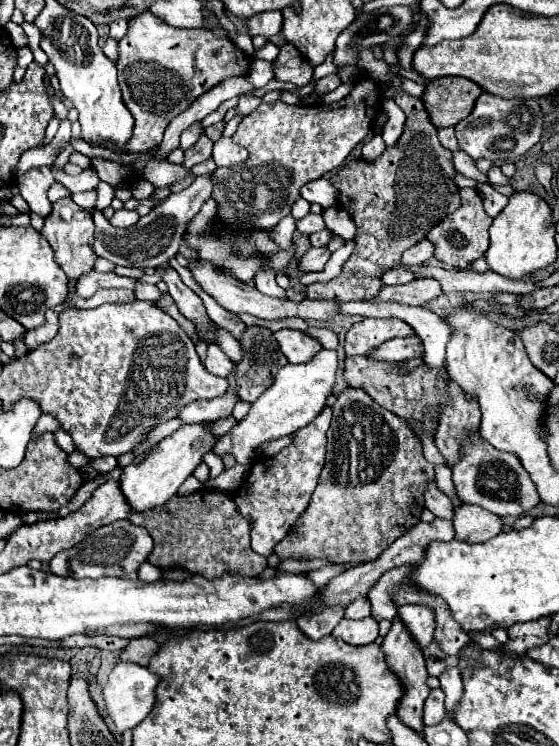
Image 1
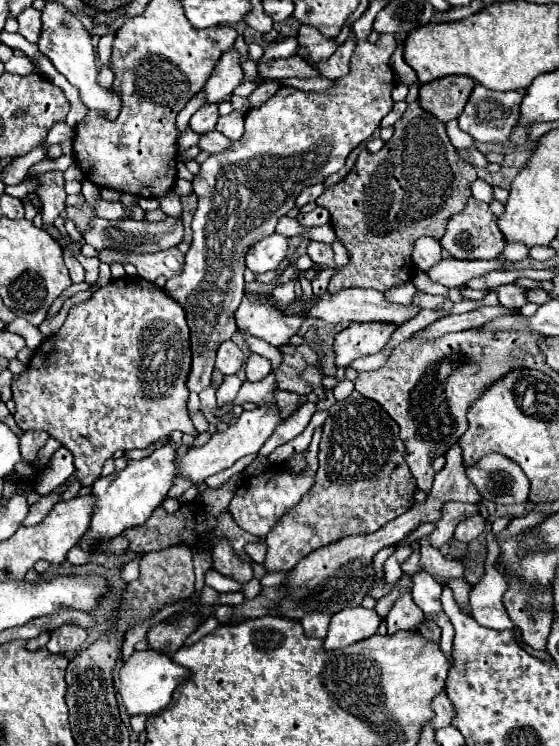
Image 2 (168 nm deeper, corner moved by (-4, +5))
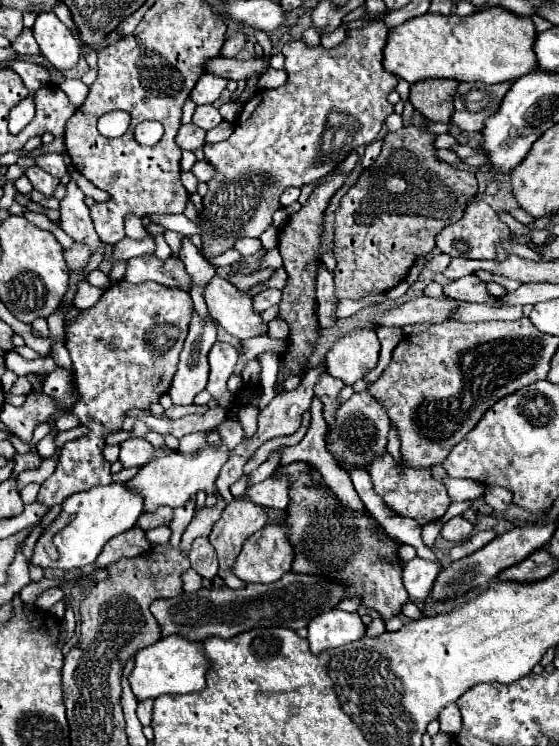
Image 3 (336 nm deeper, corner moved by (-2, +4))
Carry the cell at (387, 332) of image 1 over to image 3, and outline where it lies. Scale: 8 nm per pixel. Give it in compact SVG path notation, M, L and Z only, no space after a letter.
M354 330L340 338L326 354L326 370L344 384L354 384L370 372L380 354L380 342L374 330Z

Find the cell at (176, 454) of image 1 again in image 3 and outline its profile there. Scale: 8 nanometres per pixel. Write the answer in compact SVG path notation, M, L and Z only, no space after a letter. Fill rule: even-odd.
M112 482L108 486L100 486L100 488L92 488L88 492L74 494L62 502L60 516L36 540L34 552L30 556L30 564L40 566L42 570L46 570L46 568L72 570L72 568L88 566L102 552L104 544L112 536L118 536L118 534L130 530L136 524L140 514L142 514L142 498L134 496L134 492L128 492L126 484ZM62 518L66 520L64 528L62 528ZM48 534L50 534L50 544L46 546Z

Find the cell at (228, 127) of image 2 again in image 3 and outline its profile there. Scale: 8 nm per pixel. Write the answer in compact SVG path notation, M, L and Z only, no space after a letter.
M222 122L218 128L212 128L206 132L206 142L222 142L232 134L234 126L230 122Z

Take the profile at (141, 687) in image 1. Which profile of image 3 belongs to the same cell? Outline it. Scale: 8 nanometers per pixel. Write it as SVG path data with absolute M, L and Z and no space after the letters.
M164 636L156 644L136 654L136 666L130 676L132 692L138 700L158 698L160 694L188 694L204 688L204 674L210 668L210 658L202 642L192 642L182 636Z

